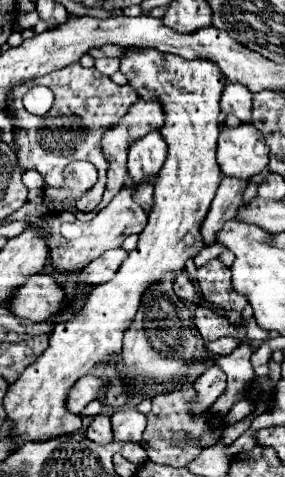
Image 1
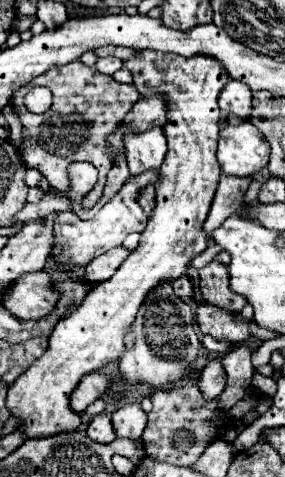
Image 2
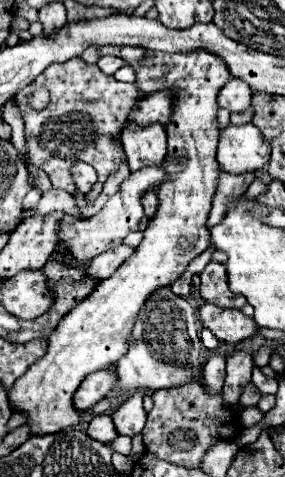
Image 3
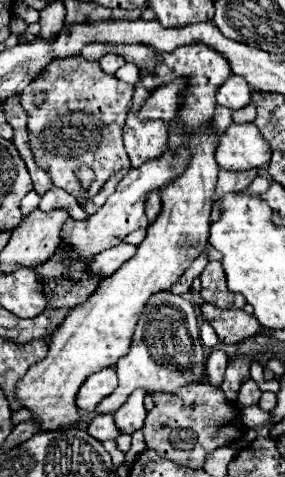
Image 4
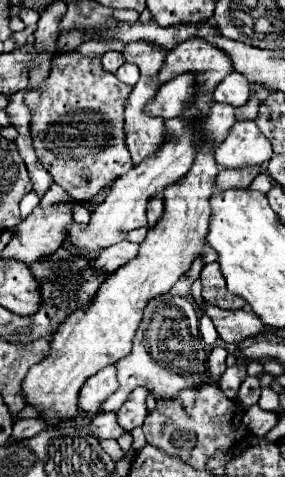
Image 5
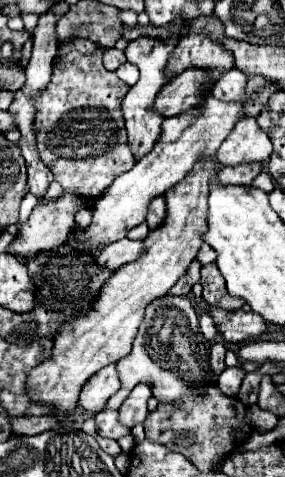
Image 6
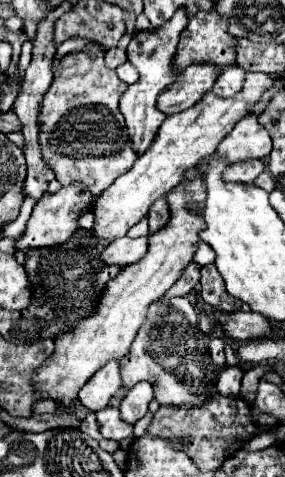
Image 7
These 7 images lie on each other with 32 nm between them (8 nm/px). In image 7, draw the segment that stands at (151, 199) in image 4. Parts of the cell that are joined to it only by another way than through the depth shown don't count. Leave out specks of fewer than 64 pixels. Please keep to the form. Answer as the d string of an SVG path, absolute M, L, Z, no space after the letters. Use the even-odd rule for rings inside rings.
M160 198L156 200L156 204L152 204L150 212L148 212L148 224L150 224L150 232L156 232L160 230L166 222L168 222L168 204L166 204L166 198Z

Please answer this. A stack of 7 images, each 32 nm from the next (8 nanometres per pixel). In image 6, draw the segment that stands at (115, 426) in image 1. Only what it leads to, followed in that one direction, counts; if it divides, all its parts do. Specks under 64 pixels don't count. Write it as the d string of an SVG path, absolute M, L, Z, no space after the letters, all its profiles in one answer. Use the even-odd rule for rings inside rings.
M138 384L130 396L124 400L124 404L120 406L118 414L120 414L120 422L126 428L134 428L136 424L142 424L148 416L148 408L146 402L152 396L152 390L146 384Z

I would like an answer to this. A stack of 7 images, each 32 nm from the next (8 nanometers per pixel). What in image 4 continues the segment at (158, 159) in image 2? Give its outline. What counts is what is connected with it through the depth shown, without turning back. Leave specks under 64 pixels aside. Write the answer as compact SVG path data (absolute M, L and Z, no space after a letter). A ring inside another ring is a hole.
M136 84L134 104L128 112L128 120L124 126L124 148L130 158L132 168L140 168L144 160L152 160L152 156L160 156L166 148L168 140L168 126L162 120L138 120L138 110L144 100L150 96L144 86Z

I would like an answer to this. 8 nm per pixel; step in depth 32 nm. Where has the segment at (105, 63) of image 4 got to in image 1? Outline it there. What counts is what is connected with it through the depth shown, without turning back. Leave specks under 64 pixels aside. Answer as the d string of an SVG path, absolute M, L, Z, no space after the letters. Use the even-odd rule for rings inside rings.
M100 58L100 60L94 62L94 66L96 66L96 70L102 72L104 76L112 76L114 72L118 72L120 60L118 60L118 58Z

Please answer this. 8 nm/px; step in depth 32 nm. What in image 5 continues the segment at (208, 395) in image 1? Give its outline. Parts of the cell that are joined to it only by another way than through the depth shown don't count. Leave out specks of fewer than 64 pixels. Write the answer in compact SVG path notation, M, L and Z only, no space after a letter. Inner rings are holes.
M214 346L212 354L208 356L208 372L212 376L212 382L218 382L220 376L224 374L224 368L226 368L226 356L228 352L220 346Z

